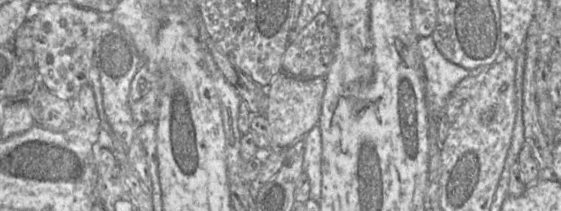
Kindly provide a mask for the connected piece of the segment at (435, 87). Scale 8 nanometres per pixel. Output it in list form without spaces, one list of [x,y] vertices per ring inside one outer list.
[[[433,37],[418,39],[424,71],[424,90],[428,110],[443,113],[455,87],[466,77],[486,73],[491,66],[467,70],[447,60],[436,47]]]

